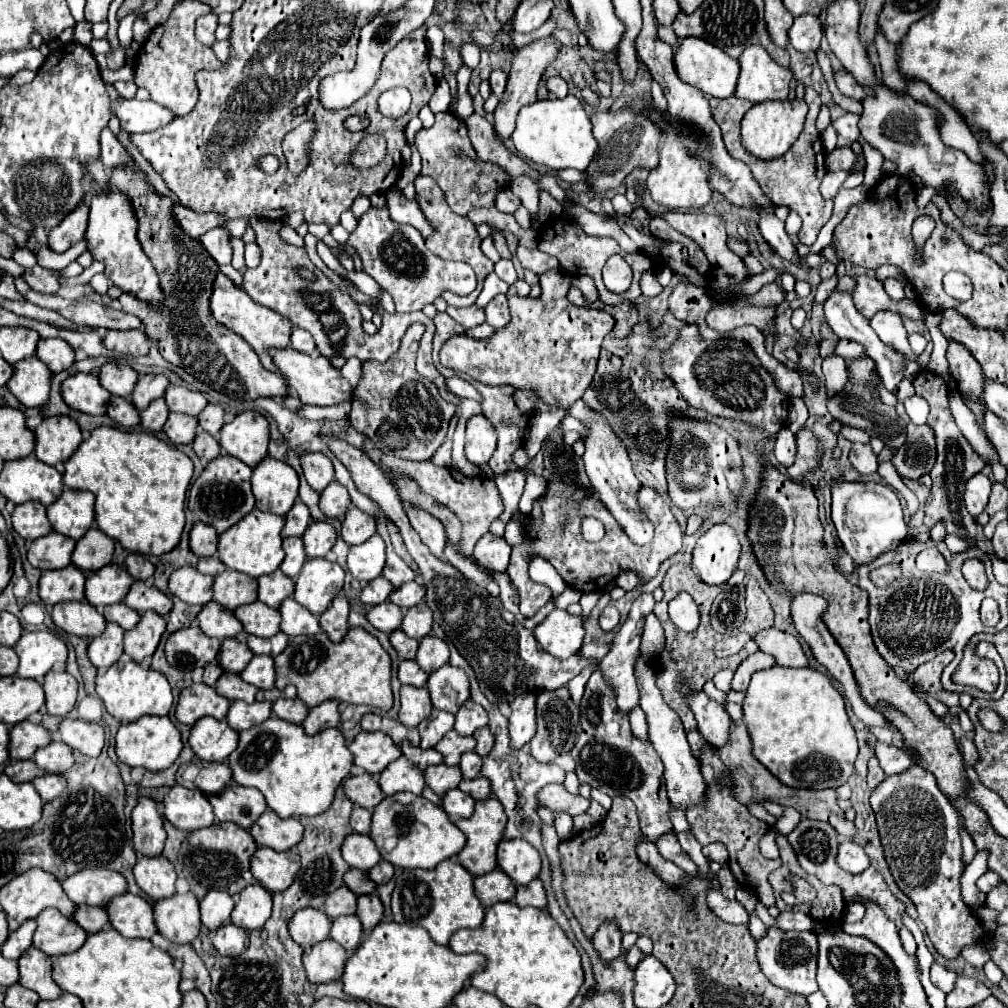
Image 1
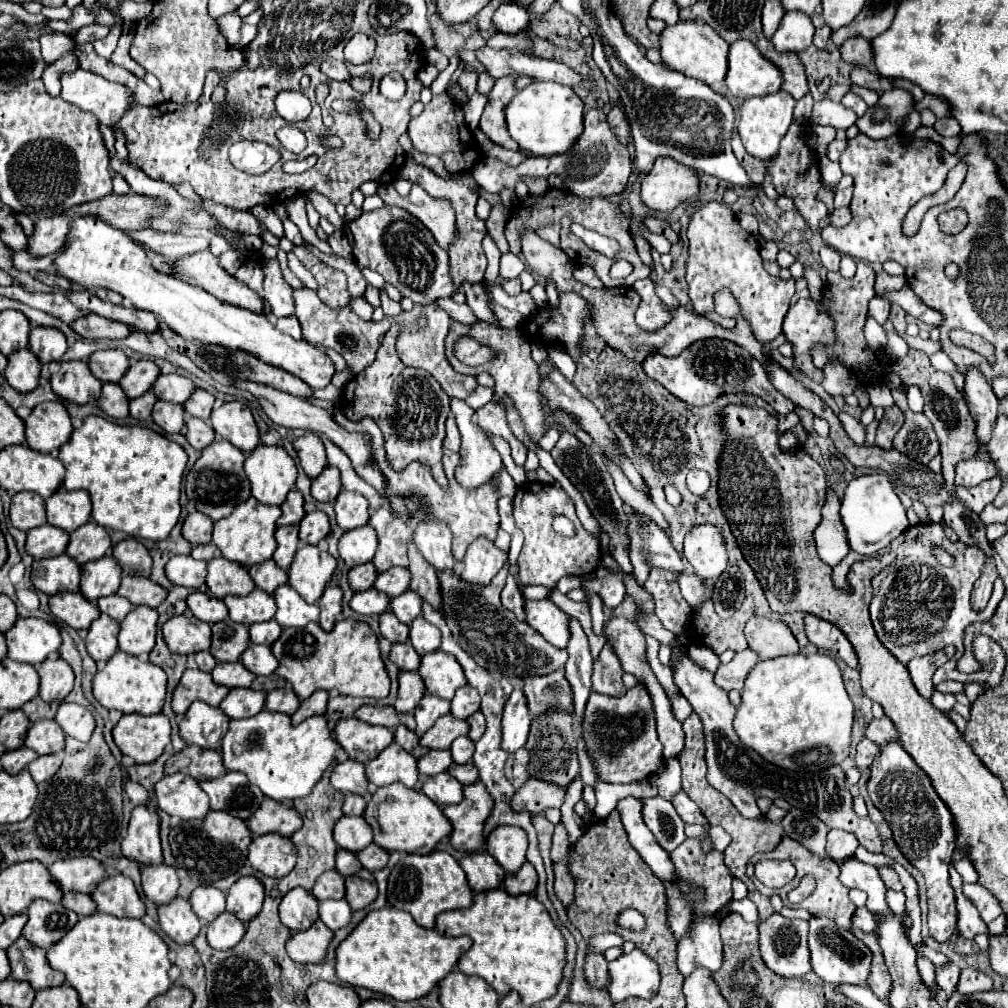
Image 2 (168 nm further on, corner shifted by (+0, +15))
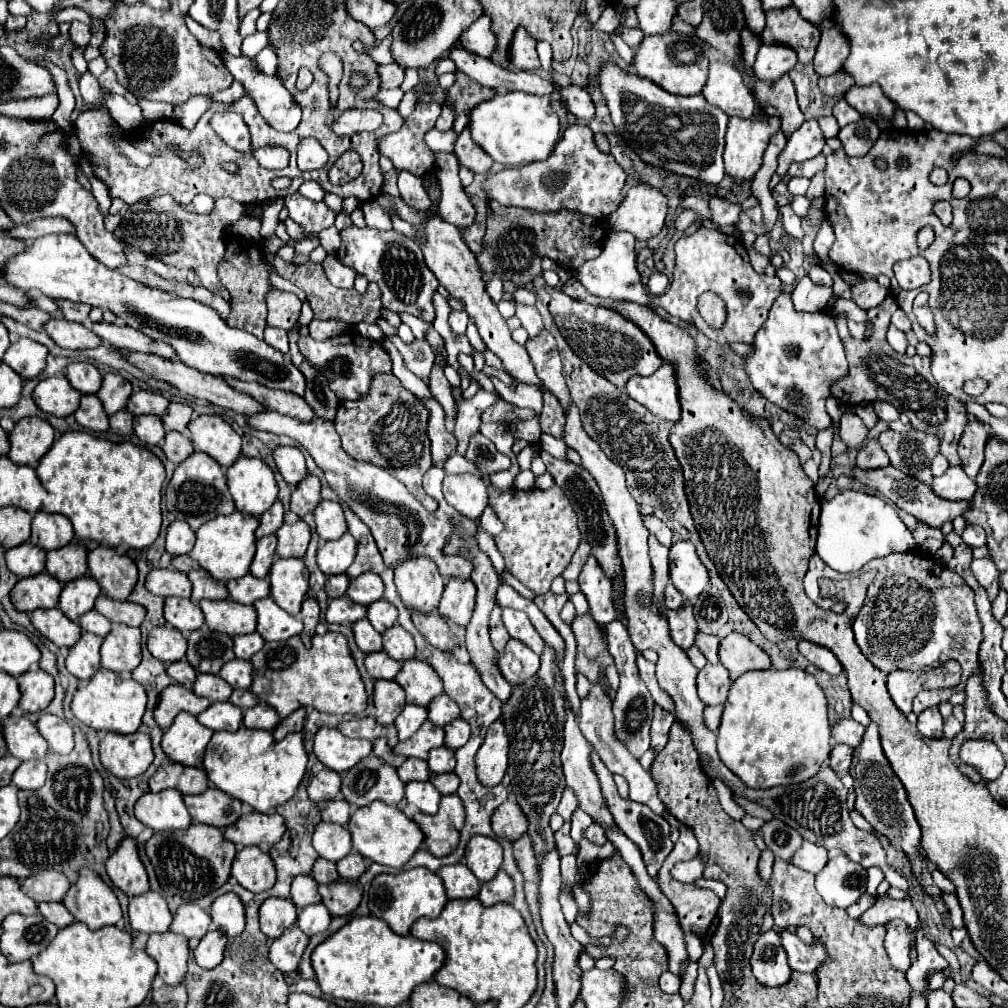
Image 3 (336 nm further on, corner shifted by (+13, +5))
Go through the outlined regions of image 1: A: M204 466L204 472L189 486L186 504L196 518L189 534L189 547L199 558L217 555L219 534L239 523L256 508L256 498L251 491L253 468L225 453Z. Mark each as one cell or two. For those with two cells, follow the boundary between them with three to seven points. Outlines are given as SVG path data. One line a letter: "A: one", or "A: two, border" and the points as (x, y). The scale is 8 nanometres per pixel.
A: two, border (196, 521), (210, 524), (219, 533)

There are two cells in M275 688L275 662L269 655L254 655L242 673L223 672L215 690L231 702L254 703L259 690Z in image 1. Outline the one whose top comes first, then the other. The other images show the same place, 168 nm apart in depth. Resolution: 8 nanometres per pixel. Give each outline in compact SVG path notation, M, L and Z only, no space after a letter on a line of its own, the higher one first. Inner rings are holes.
M254 655L246 669L239 674L246 683L255 685L259 690L275 688L275 662L269 655Z
M223 672L219 677L216 686L216 692L222 697L226 697L231 702L241 700L246 703L254 703L255 695L259 689L251 683L246 683L239 673Z

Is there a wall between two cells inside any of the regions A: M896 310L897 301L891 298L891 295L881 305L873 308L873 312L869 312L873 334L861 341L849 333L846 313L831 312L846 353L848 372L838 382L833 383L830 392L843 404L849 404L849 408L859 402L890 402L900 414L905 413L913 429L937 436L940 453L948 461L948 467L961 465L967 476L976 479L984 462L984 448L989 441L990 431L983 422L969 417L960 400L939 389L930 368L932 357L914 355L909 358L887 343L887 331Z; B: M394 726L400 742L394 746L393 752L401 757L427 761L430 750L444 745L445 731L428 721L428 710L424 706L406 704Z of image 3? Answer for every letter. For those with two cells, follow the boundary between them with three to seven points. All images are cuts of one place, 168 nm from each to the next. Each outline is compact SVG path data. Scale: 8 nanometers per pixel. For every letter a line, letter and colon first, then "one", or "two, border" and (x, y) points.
A: two, border (969, 417), (964, 423), (963, 431), (956, 446), (960, 464)
B: two, border (427, 721), (411, 737), (400, 741)

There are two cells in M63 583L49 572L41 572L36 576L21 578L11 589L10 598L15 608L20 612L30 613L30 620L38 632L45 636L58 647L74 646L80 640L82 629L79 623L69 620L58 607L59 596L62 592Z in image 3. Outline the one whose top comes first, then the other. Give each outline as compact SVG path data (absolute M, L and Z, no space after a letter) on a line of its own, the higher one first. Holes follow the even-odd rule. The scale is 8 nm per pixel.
M49 572L36 576L21 578L11 589L10 598L20 612L32 613L39 608L58 607L63 583Z
M59 607L32 610L30 620L42 636L58 647L74 646L81 638L80 624L69 620Z

